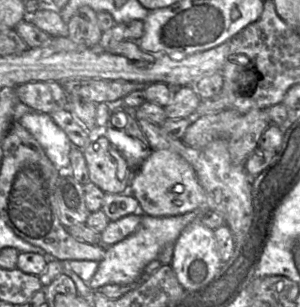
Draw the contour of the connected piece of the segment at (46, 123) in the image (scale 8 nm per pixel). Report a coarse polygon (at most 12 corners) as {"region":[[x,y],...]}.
{"region":[[29,112],[19,122],[61,172],[74,147],[49,114]]}

